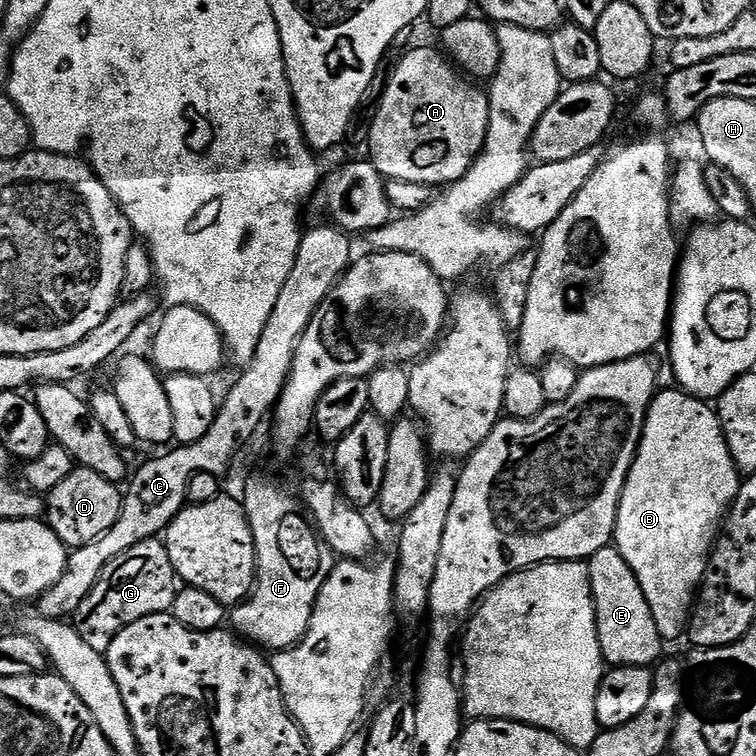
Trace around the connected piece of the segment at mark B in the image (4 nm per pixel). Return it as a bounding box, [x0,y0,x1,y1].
[614,390,742,642]

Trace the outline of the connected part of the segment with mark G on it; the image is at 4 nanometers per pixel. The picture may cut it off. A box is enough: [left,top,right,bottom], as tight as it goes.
[74,539,178,653]

